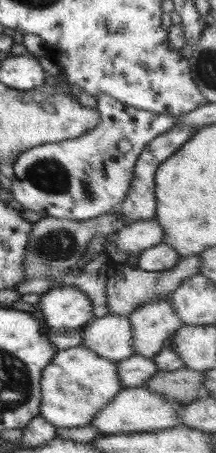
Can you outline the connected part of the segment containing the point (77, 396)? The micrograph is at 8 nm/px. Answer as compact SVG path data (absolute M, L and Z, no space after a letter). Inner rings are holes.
M82 344L57 350L52 361L43 369L40 380L39 414L58 428L77 428L90 425L97 412L120 392L116 361L95 354Z

